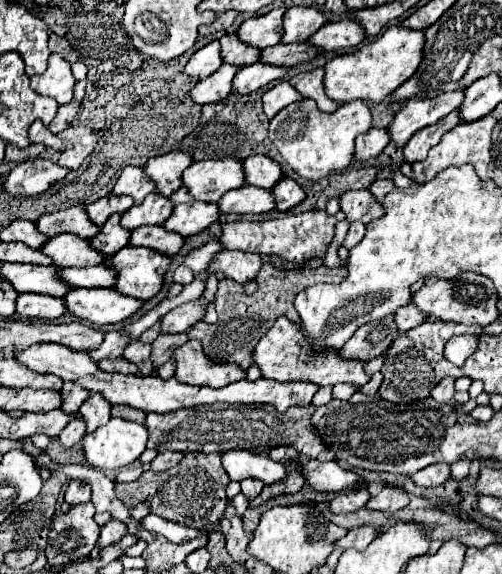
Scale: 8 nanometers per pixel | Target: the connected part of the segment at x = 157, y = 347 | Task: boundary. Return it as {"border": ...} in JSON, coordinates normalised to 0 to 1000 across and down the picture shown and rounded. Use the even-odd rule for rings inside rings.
{"border":[[[369,580],[357,584],[317,584],[305,598],[301,598],[301,622],[305,622],[305,650],[341,625],[341,615],[349,605],[365,601],[373,594]]]}

